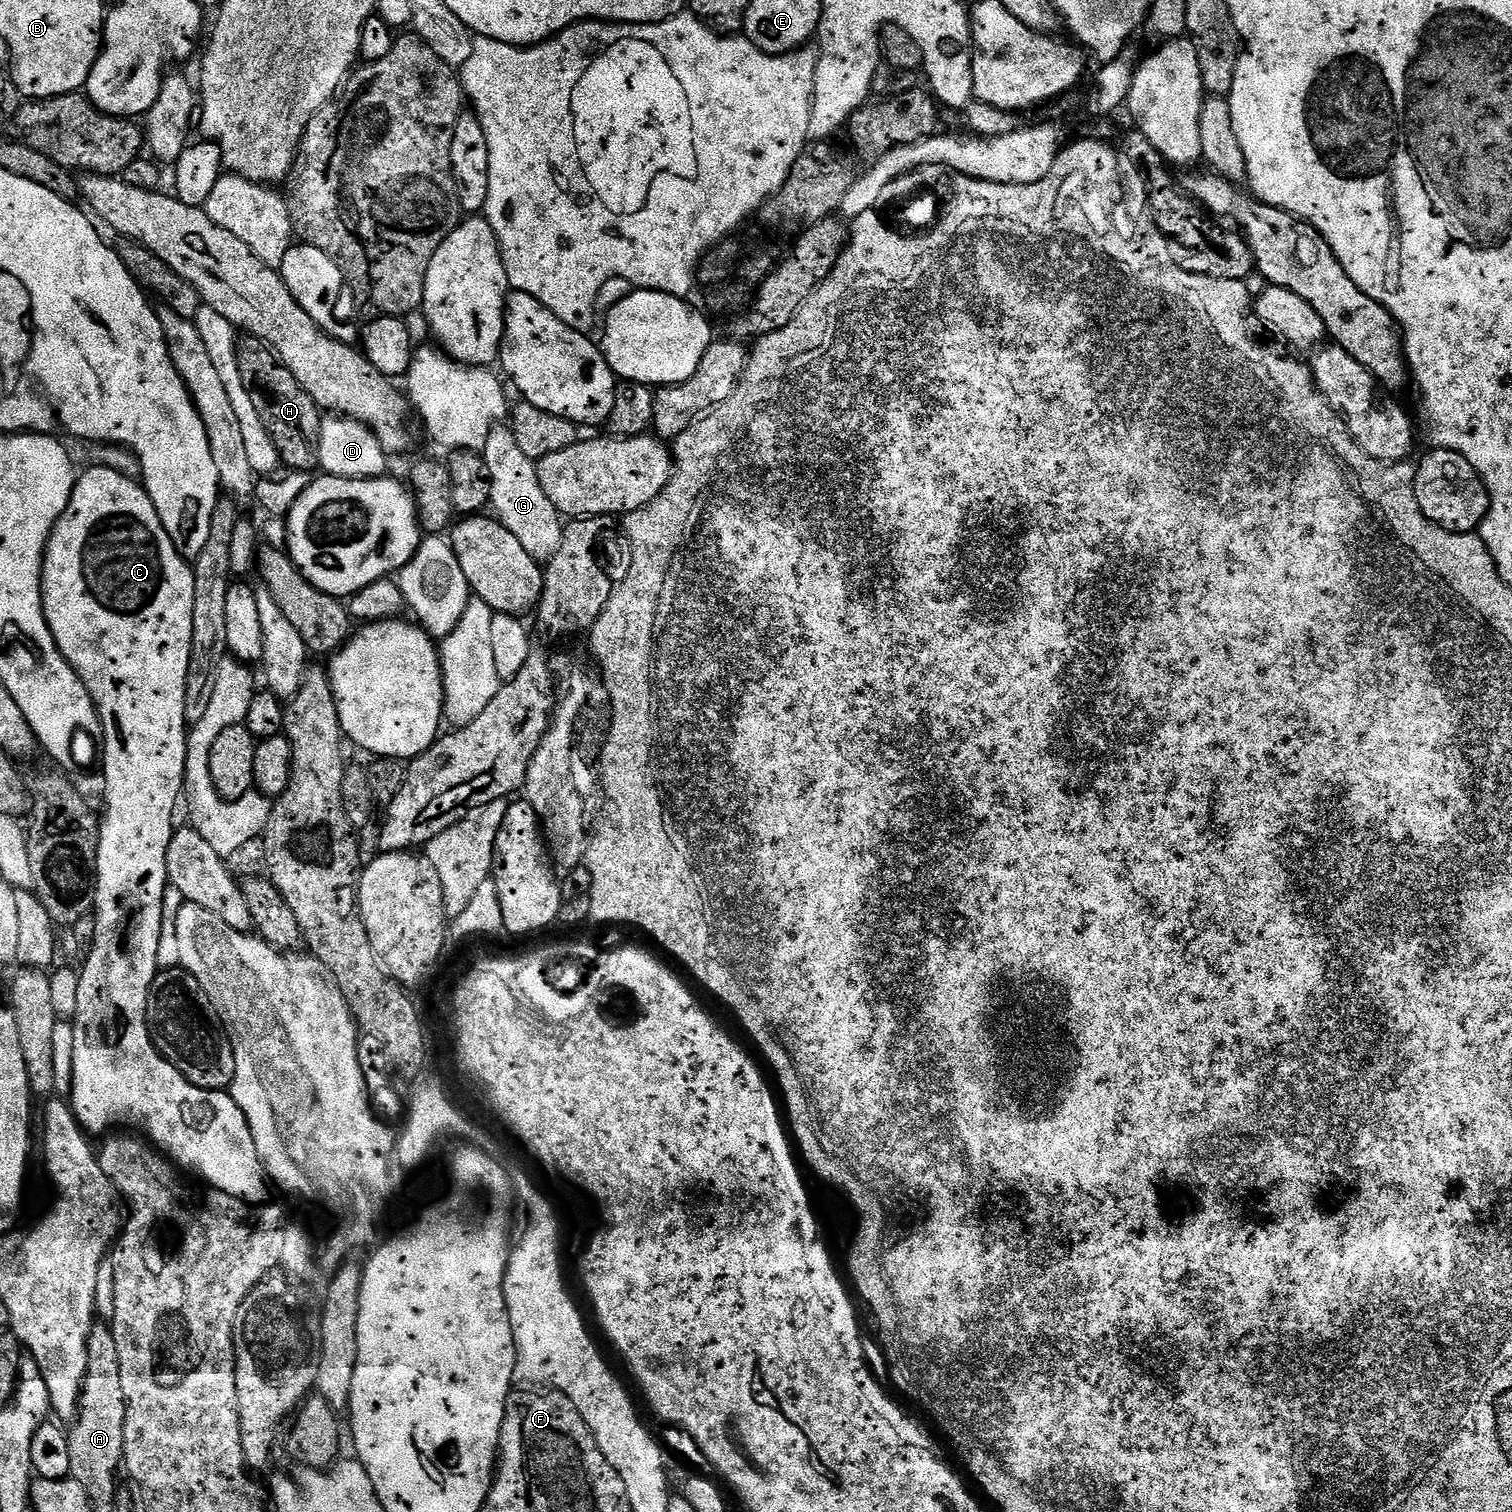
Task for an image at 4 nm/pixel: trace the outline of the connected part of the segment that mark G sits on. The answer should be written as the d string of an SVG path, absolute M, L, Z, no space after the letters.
M508 426L492 428L482 455L492 479L490 508L495 518L522 542L523 549L530 557L539 562L554 558L554 554L558 554L558 546L562 546L565 521L554 502L546 498L542 482L538 482L536 461L526 458L525 452L518 447L518 442L514 442L514 434Z

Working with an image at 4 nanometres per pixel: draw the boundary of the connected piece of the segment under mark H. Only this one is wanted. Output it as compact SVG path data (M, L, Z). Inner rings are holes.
M245 335L237 346L237 356L243 385L249 388L251 401L277 446L281 465L294 472L311 473L320 462L321 408L298 386L298 378L290 374L265 340Z

